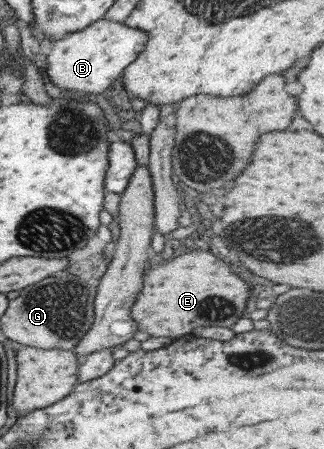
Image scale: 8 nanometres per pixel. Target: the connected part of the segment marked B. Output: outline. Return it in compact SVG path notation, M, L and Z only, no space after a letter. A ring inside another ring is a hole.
M101 18L81 31L67 33L53 41L46 55L45 73L49 81L61 89L102 94L143 49L143 39L146 39L144 31Z

